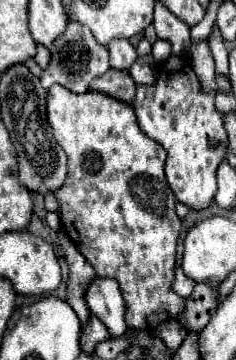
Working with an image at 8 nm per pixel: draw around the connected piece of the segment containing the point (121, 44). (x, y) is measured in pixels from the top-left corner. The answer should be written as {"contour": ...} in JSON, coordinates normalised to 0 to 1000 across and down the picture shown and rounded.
{"contour":[[[492,106],[458,122],[466,139],[466,183],[500,189],[500,194],[542,194],[559,183],[559,172],[585,161],[568,128],[534,111],[534,106]]]}

